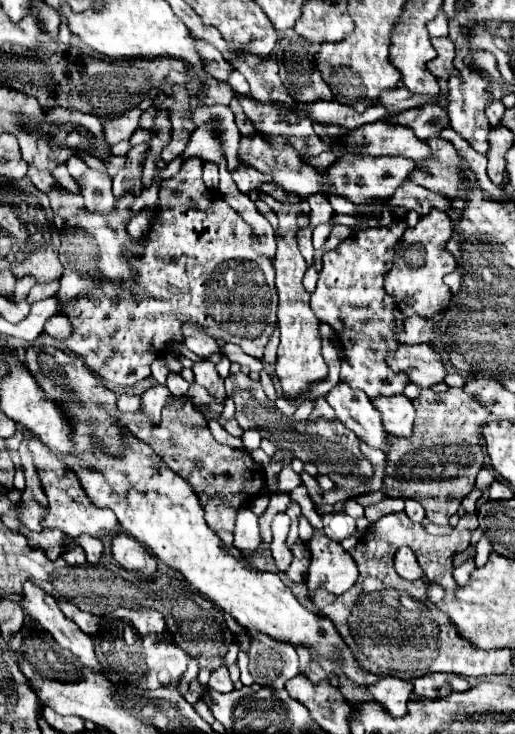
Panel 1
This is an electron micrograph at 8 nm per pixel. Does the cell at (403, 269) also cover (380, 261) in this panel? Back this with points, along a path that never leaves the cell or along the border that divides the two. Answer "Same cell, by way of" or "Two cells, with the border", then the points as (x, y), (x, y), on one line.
Two cells, with the border (387, 293), (386, 289), (383, 287), (384, 280), (386, 274), (391, 270), (395, 254), (395, 247), (397, 247), (397, 243), (401, 239)

